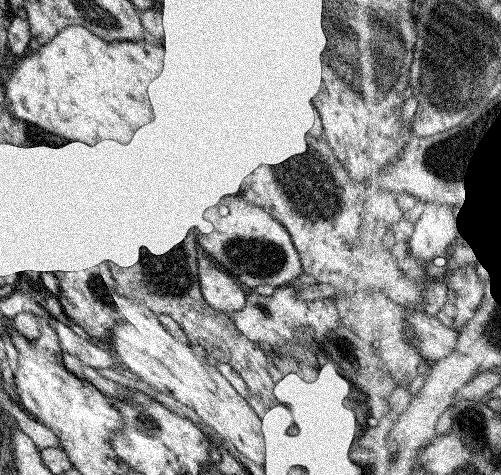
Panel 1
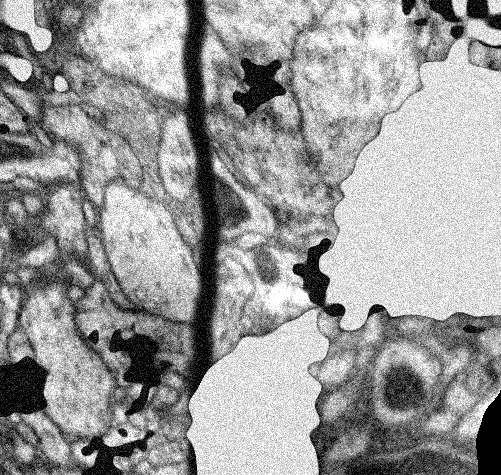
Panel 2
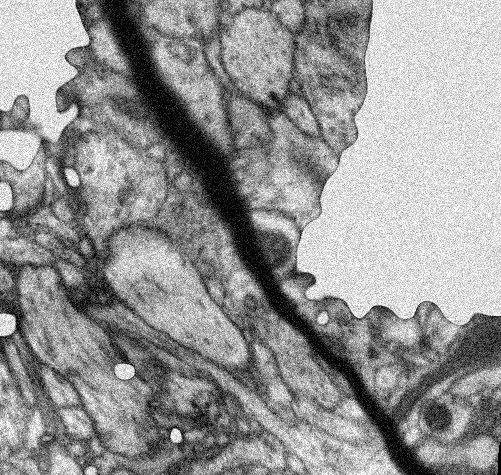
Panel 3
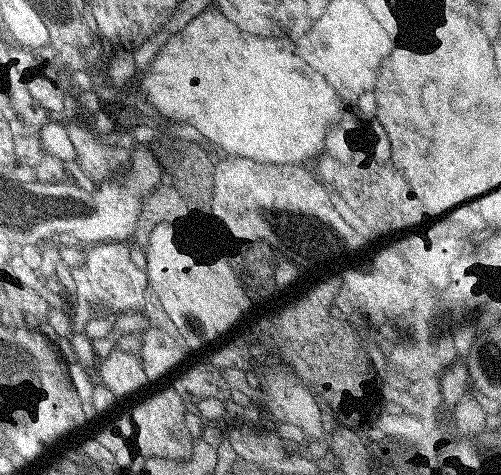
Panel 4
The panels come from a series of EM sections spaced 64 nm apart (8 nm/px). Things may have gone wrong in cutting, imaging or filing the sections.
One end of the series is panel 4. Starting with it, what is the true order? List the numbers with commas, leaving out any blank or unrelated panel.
4, 2, 3, 1

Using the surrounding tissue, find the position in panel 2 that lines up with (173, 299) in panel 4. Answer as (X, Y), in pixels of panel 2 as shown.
(121, 254)

